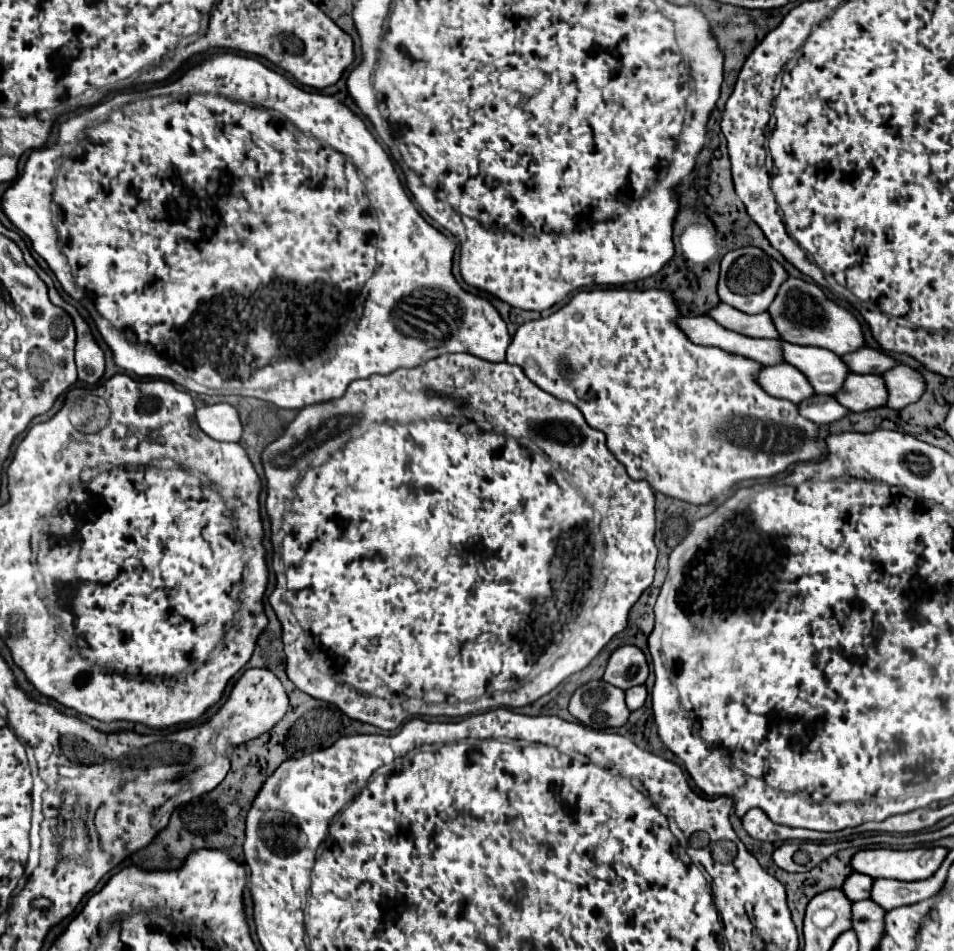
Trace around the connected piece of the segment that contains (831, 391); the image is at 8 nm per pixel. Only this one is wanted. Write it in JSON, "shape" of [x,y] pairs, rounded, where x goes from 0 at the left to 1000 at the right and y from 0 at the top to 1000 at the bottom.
{"shape":[[[823,360],[821,372],[825,376],[825,383],[831,383],[842,393],[846,393],[856,414],[875,416],[884,408],[886,397],[892,393],[884,376],[865,366],[861,368],[854,364],[835,364]]]}

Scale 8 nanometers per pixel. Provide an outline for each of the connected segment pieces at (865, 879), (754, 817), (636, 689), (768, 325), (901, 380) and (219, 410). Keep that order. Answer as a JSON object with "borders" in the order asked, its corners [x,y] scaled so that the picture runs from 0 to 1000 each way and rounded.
{"borders":[[[[894,917],[886,930],[884,930],[884,938],[890,940],[890,944],[894,948],[898,946],[907,946],[913,942],[913,932],[915,932],[915,923],[911,923],[909,919],[903,919],[903,917]]],[[[785,852],[783,858],[779,858],[779,871],[789,879],[791,883],[804,883],[804,885],[823,885],[823,883],[854,883],[856,875],[842,873],[842,871],[825,871],[808,864],[800,852]]],[[[672,719],[672,721],[664,721],[664,723],[659,723],[657,728],[655,728],[655,736],[657,736],[657,742],[659,742],[659,747],[668,747],[668,744],[672,744],[674,740],[676,740],[676,734],[678,734],[678,723]]],[[[754,320],[743,332],[749,334],[756,343],[762,343],[764,347],[770,347],[775,351],[783,351],[789,355],[817,355],[817,349],[806,328],[781,330],[764,320]]],[[[942,383],[934,389],[930,389],[930,393],[926,393],[930,406],[932,406],[932,429],[949,429],[957,423],[961,423],[970,410],[972,410],[972,402],[965,395],[965,391],[961,391],[955,385]]],[[[223,425],[213,427],[204,433],[209,450],[230,465],[251,465],[255,456],[255,446],[251,433],[242,425]]]]}

